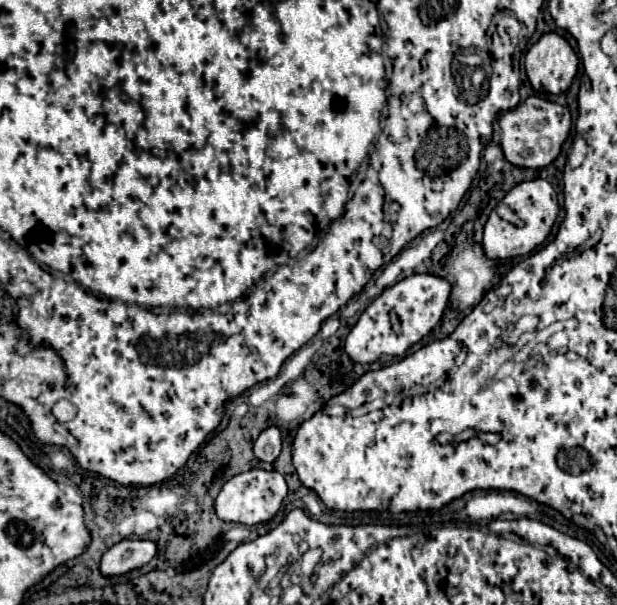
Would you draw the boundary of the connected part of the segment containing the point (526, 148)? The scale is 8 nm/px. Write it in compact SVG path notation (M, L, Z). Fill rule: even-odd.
M528 97L524 103L506 111L500 117L500 129L502 129L500 145L506 159L512 165L540 169L550 165L560 155L560 147L570 133L570 125L572 125L572 119L566 107L540 97Z

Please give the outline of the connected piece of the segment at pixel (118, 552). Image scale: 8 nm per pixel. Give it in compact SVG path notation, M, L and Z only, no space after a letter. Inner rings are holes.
M122 539L112 545L100 563L104 575L122 575L142 567L156 555L156 543L152 539Z

